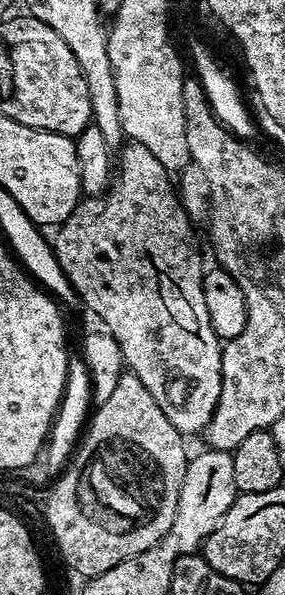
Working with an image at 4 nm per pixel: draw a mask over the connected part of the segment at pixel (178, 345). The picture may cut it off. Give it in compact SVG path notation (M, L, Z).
M131 141L123 144L120 153L120 169L117 168L111 176L110 186L105 193L81 198L74 213L70 213L67 221L61 223L55 232L55 235L57 234L56 241L54 240L56 259L70 285L76 290L79 302L83 306L88 306L104 322L101 323L103 330L114 337L114 341L119 345L120 351L124 355L127 370L131 374L137 375L142 381L142 385L146 385L146 389L150 389L150 397L154 397L154 401L158 401L162 413L166 413L166 417L170 417L170 425L174 425L174 429L178 429L181 435L191 437L195 431L196 434L203 432L209 421L212 420L222 385L222 373L220 372L222 369L222 357L220 356L222 341L216 336L210 325L210 313L206 313L206 297L204 296L206 264L200 260L200 251L196 248L196 235L192 232L193 220L189 219L184 212L184 206L180 204L179 194L174 190L173 180L172 183L168 180L171 179L170 173L164 168L162 161L158 161L158 157L154 157L154 153L150 153L150 149L146 149L146 145Z

